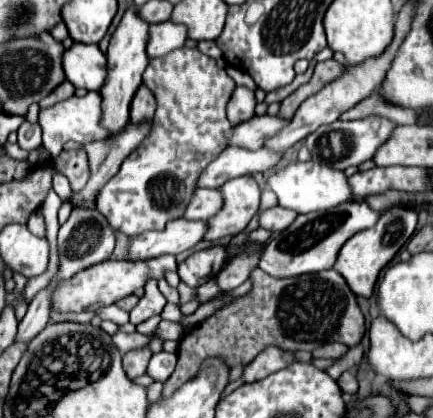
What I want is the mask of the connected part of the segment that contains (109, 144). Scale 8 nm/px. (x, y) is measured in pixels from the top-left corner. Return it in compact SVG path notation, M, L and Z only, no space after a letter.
M152 121L144 125L130 123L124 133L114 139L94 141L84 145L90 161L90 179L86 187L74 197L74 209L94 209L96 207L96 193L104 187L104 183L116 175L122 161L142 143L146 133L150 131Z

